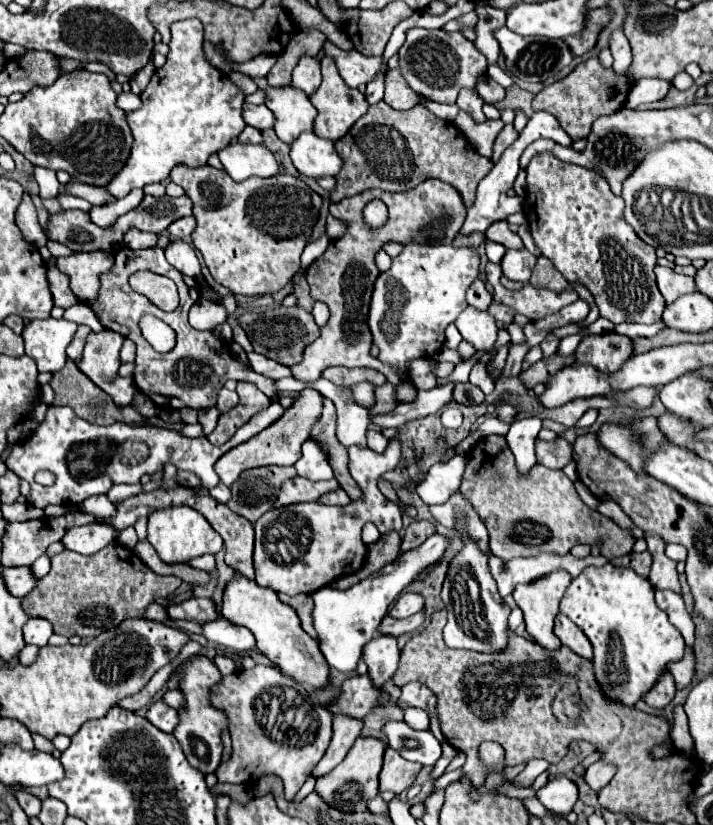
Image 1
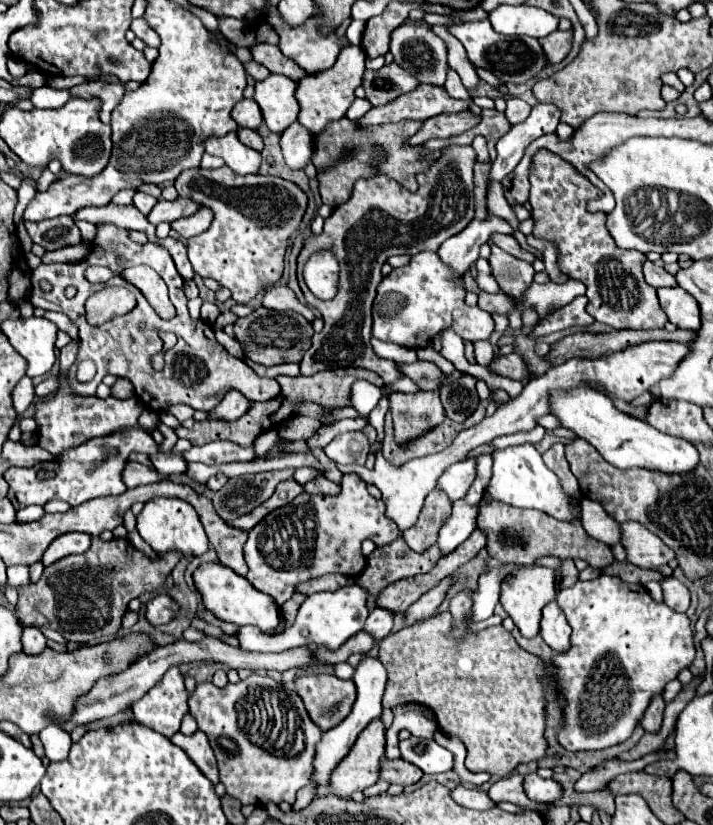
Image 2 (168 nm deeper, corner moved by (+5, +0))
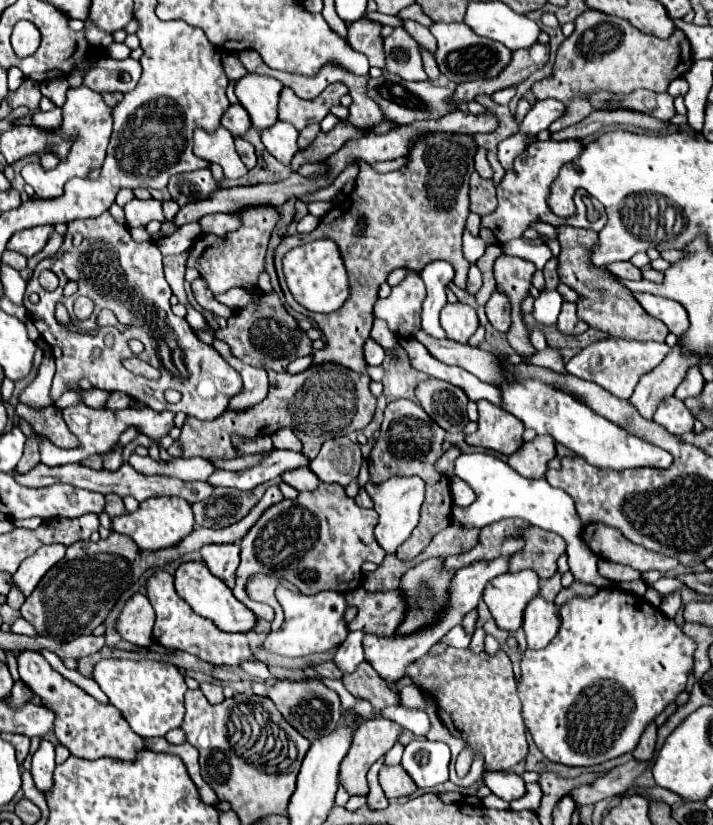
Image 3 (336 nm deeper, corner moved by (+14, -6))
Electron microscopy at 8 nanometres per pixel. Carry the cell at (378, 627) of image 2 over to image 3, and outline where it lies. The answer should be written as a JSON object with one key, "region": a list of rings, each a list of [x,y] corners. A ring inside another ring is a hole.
{"region":[[[350,632],[344,644],[338,646],[338,652],[334,656],[334,664],[342,674],[350,674],[358,668],[358,664],[364,660],[362,650],[362,634],[364,632]]]}

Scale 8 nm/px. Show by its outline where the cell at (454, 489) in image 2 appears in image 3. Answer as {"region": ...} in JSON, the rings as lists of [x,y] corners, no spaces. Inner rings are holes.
{"region":[[[456,476],[452,478],[450,488],[452,488],[452,492],[454,492],[454,504],[456,504],[456,506],[470,506],[470,504],[476,500],[474,490],[472,490],[464,480],[458,480]]]}

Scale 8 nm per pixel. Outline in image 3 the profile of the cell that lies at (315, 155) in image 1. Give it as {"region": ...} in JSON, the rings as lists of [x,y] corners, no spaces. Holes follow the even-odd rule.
{"region":[[[276,122],[274,126],[266,128],[260,132],[262,144],[268,148],[268,152],[276,158],[282,160],[284,164],[290,164],[294,152],[298,152],[298,132],[288,124],[288,122]]]}

